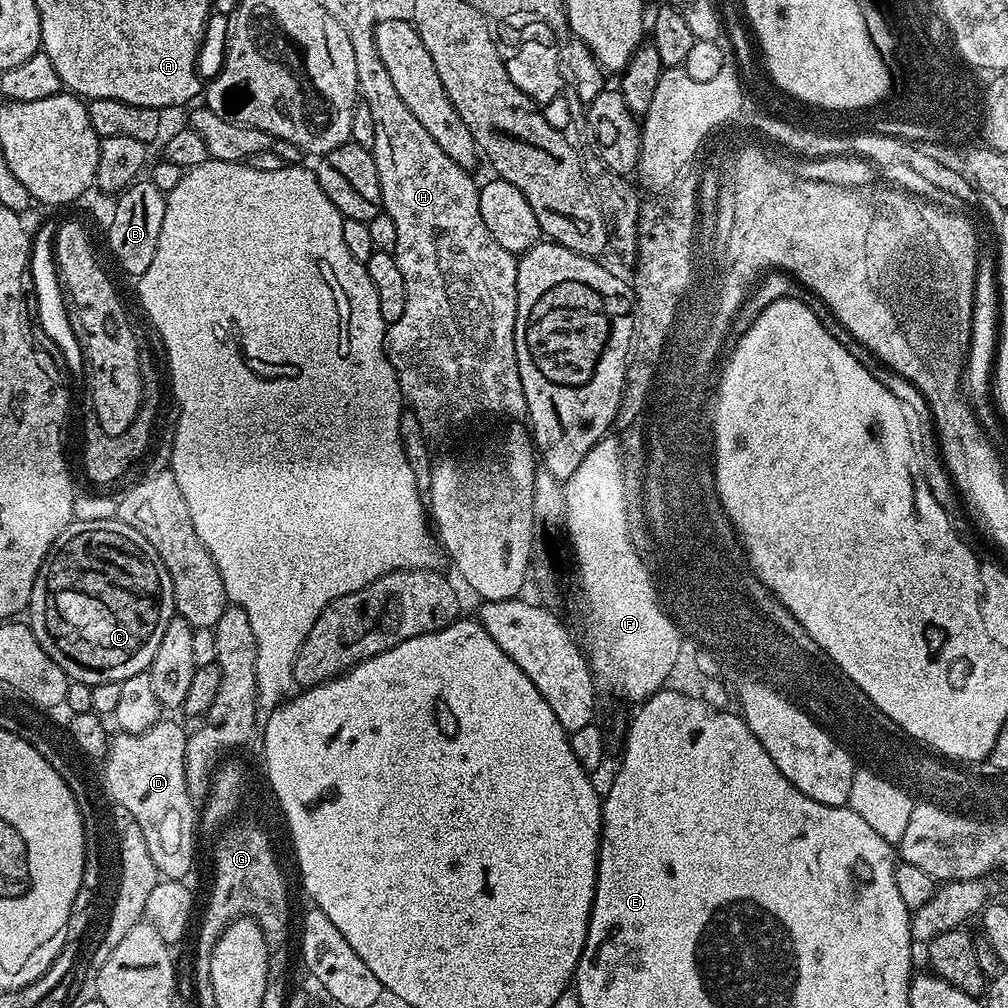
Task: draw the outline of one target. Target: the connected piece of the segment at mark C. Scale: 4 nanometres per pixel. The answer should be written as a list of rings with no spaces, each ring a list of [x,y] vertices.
[[[115,518],[102,522],[73,519],[66,530],[58,534],[38,570],[26,616],[42,650],[58,662],[69,681],[119,684],[121,680],[134,678],[134,674],[148,671],[175,606],[170,574],[154,546],[150,546],[138,530],[130,530],[130,526]]]

